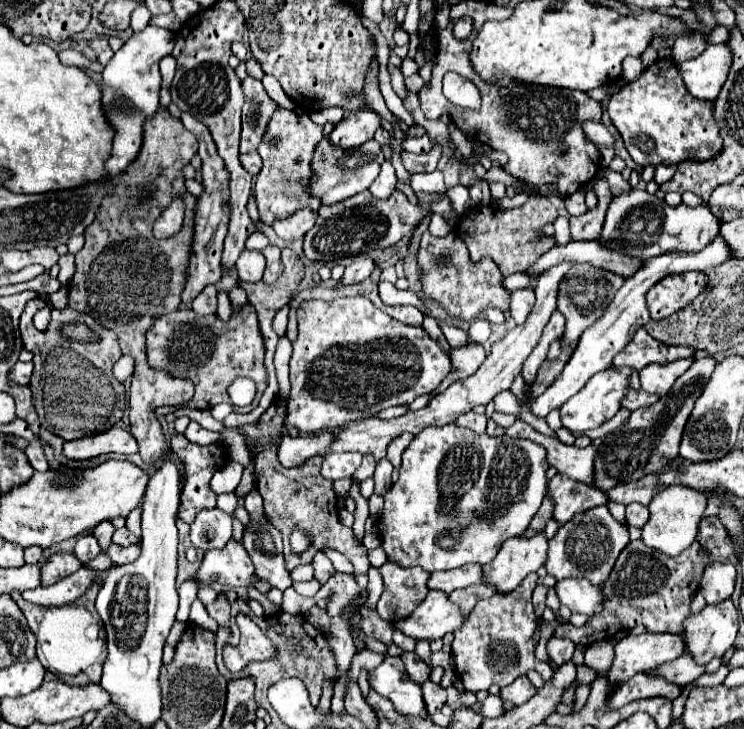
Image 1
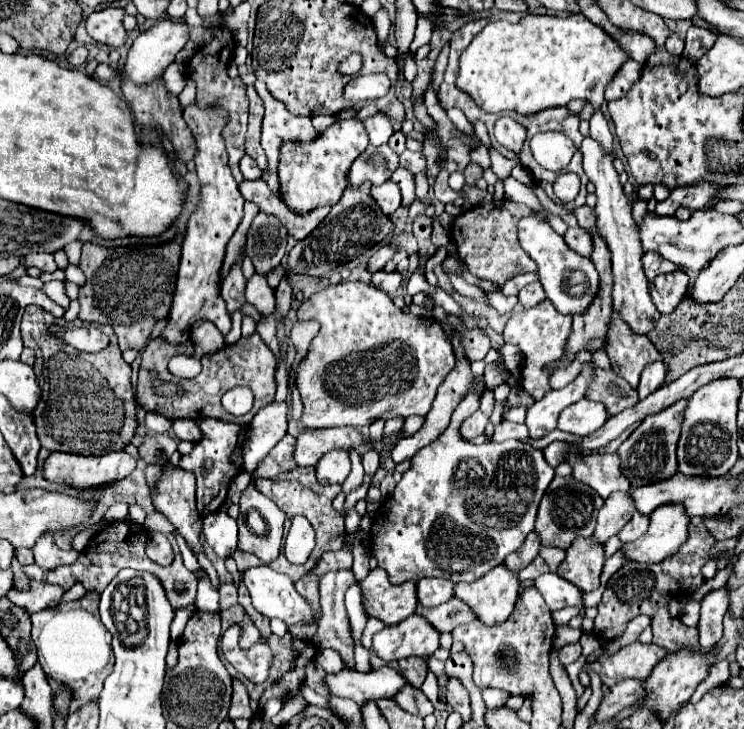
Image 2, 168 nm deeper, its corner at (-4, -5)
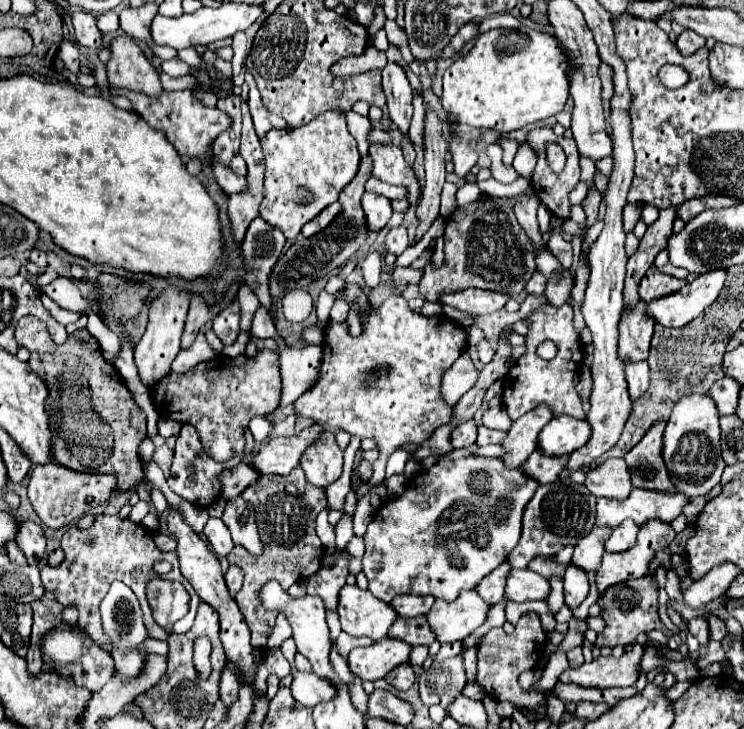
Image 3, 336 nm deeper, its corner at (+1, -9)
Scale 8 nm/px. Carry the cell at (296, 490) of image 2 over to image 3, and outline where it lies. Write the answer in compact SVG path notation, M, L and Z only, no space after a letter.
M296 467L288 477L262 475L254 485L244 489L242 497L250 501L256 509L260 535L264 541L264 553L260 557L252 557L246 551L232 551L226 559L230 565L238 565L244 571L244 585L236 595L236 603L250 627L252 645L266 647L276 613L264 609L256 593L264 581L278 579L280 585L288 589L292 583L310 577L322 567L324 547L316 535L316 517L322 509L328 507L328 499L324 489L308 485L302 467Z

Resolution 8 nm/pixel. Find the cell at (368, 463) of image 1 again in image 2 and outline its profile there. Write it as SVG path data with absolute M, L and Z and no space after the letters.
M369 451L369 453L365 453L361 459L363 459L365 473L373 475L373 473L379 469L379 455L377 455L377 451Z

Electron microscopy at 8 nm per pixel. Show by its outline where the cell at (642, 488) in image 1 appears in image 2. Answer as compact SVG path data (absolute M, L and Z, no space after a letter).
M629 493L609 495L609 499L605 499L605 505L599 511L593 541L597 541L599 545L605 545L609 537L613 537L621 531L621 527L629 521L629 517L633 513L635 513L635 505L633 505L633 499L629 497Z

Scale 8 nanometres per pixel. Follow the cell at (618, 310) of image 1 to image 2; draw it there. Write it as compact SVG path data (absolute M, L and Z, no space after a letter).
M587 363L587 365L583 365L581 375L573 383L569 383L563 389L553 389L553 391L545 393L543 399L535 401L527 409L527 419L525 419L525 425L529 427L529 437L541 439L543 435L551 433L557 427L559 413L565 407L569 407L585 397L591 377L593 377L593 363Z

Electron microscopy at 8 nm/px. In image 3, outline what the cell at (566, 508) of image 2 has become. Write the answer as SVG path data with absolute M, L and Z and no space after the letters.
M570 479L540 485L532 501L528 503L528 509L524 511L522 537L516 549L510 553L508 561L512 561L514 569L526 569L528 563L536 557L550 557L564 549L566 545L576 545L586 533L592 531L594 519L596 519L596 497L584 485L578 485Z

